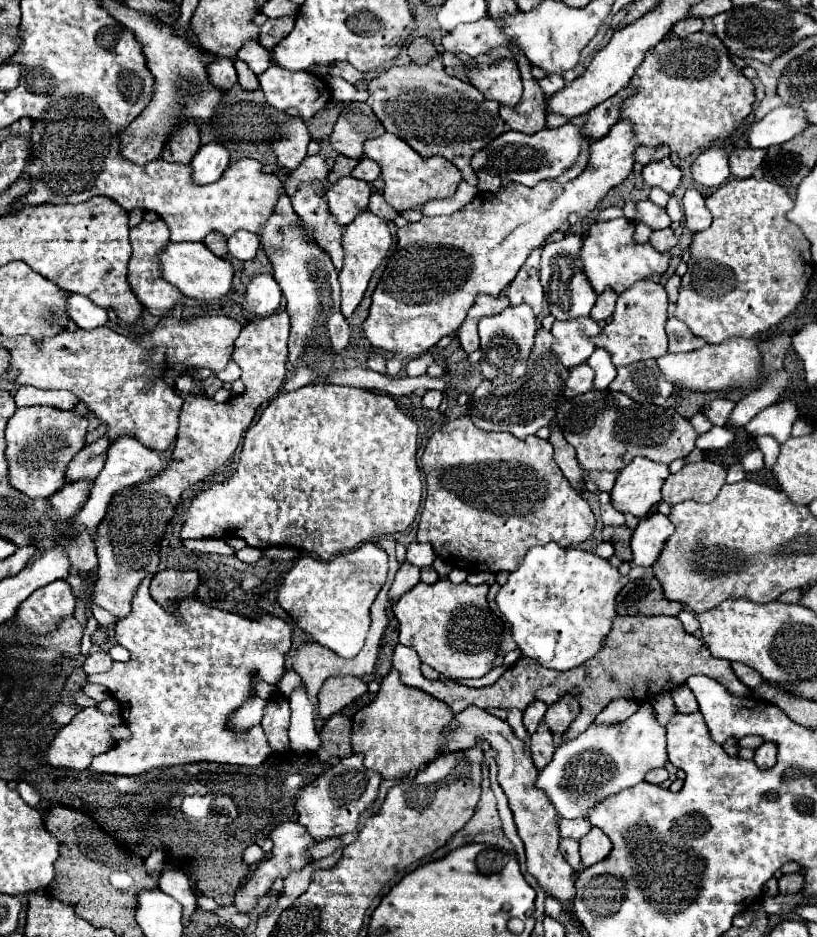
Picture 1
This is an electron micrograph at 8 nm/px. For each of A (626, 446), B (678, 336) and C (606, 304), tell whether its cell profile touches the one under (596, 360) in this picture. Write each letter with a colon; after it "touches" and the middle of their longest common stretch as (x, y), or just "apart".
A: touches (600, 390)
B: apart
C: apart

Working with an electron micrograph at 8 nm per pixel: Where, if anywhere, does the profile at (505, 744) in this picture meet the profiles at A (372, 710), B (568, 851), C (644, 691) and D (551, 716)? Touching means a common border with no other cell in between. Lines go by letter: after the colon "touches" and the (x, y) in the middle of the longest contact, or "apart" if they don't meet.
A: touches (446, 732)
B: touches (565, 858)
C: touches (472, 705)
D: apart

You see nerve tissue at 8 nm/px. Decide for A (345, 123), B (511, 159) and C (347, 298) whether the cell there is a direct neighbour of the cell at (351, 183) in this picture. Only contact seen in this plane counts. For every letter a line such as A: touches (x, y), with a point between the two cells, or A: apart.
A: apart
B: apart
C: touches (356, 217)

